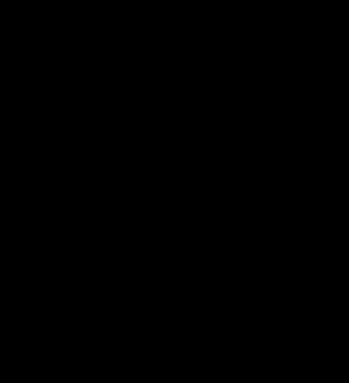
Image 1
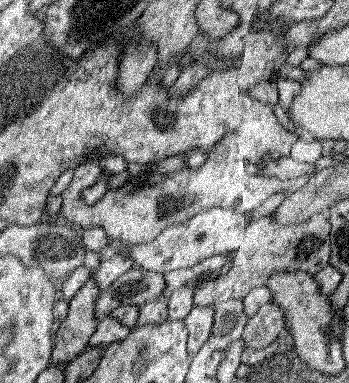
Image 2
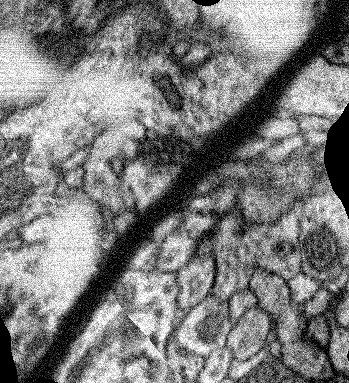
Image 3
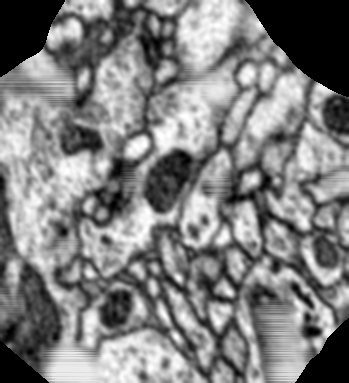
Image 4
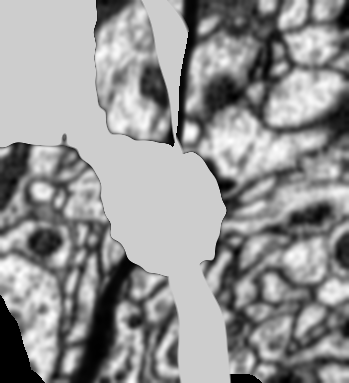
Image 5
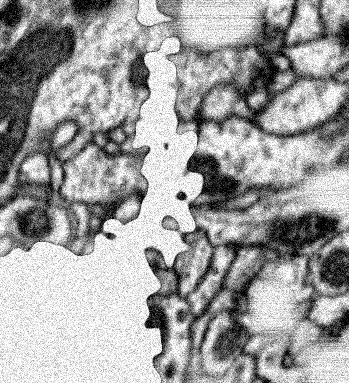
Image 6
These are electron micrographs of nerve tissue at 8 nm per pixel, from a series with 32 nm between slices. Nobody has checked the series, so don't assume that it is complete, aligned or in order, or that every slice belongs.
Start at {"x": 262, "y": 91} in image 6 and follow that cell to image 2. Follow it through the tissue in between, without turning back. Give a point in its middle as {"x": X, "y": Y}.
{"x": 268, "y": 92}

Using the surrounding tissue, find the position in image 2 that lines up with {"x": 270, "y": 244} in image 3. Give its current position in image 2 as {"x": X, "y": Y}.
{"x": 292, "y": 244}

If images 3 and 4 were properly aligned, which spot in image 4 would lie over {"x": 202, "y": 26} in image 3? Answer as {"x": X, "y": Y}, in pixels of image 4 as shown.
{"x": 68, "y": 63}

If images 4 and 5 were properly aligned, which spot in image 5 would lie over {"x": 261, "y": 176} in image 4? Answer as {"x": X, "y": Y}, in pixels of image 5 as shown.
{"x": 246, "y": 241}

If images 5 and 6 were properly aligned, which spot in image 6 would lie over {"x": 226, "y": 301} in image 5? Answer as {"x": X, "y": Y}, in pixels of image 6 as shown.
{"x": 224, "y": 307}

